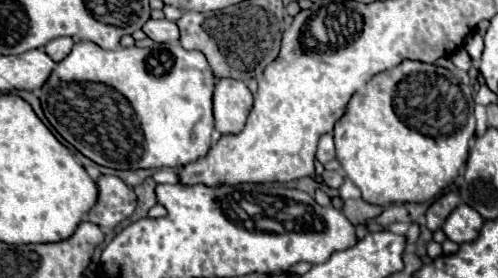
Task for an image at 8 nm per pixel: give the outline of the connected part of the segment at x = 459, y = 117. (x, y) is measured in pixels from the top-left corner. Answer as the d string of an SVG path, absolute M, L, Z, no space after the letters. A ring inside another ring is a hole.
M404 60L402 64L376 74L352 96L346 114L334 126L336 158L346 176L360 188L366 202L378 206L394 202L422 204L440 194L458 176L468 158L474 130L476 120L470 86L462 84L454 72L436 64Z

